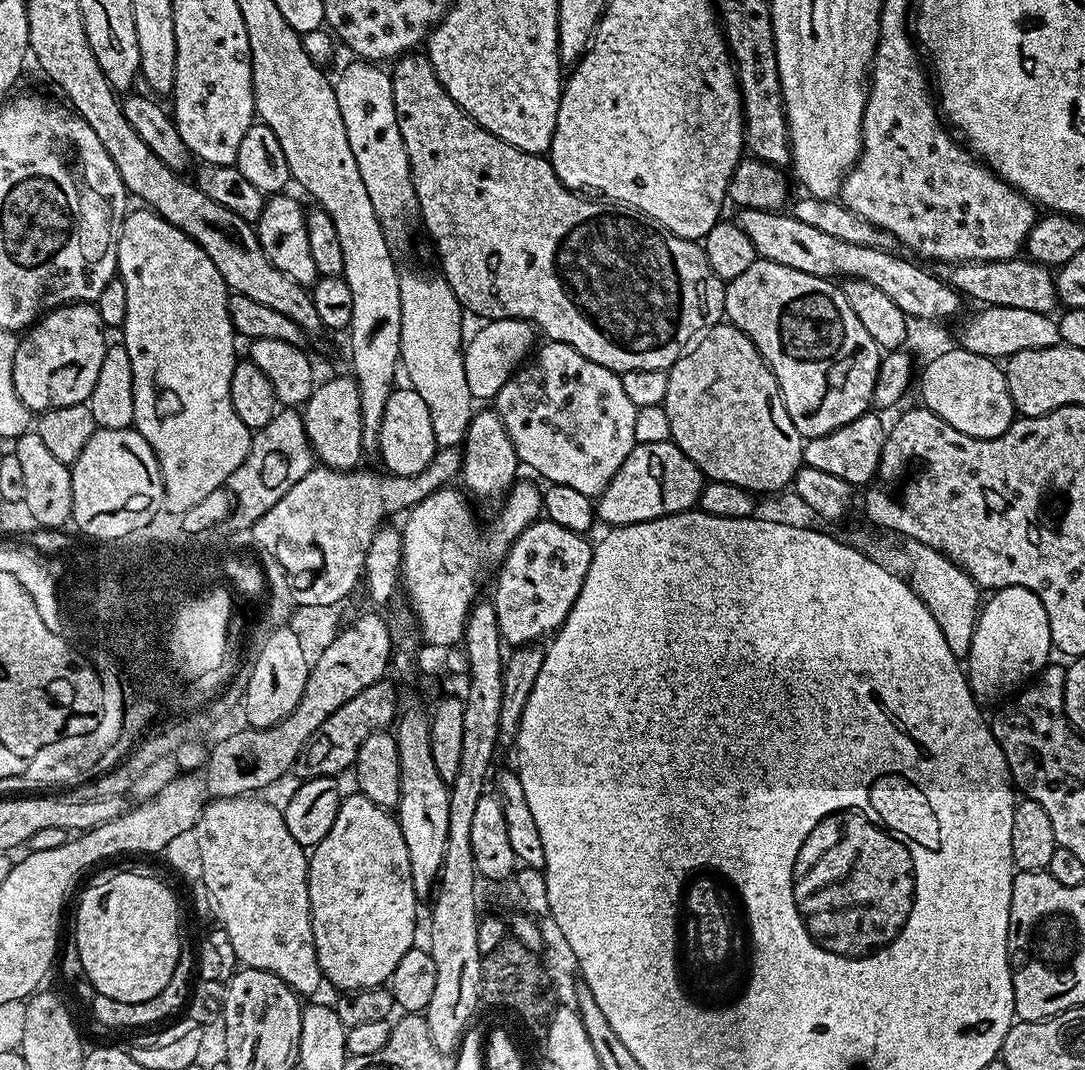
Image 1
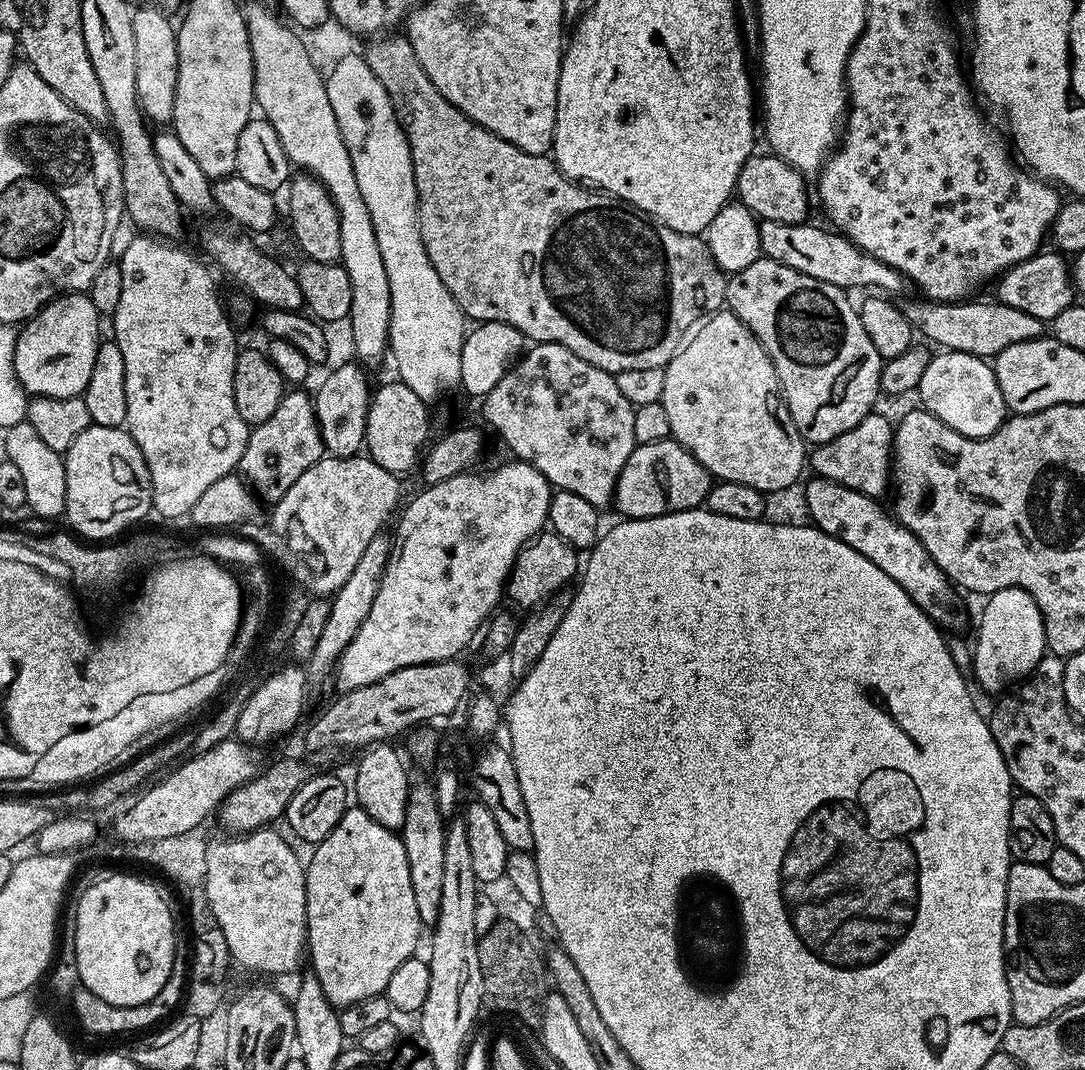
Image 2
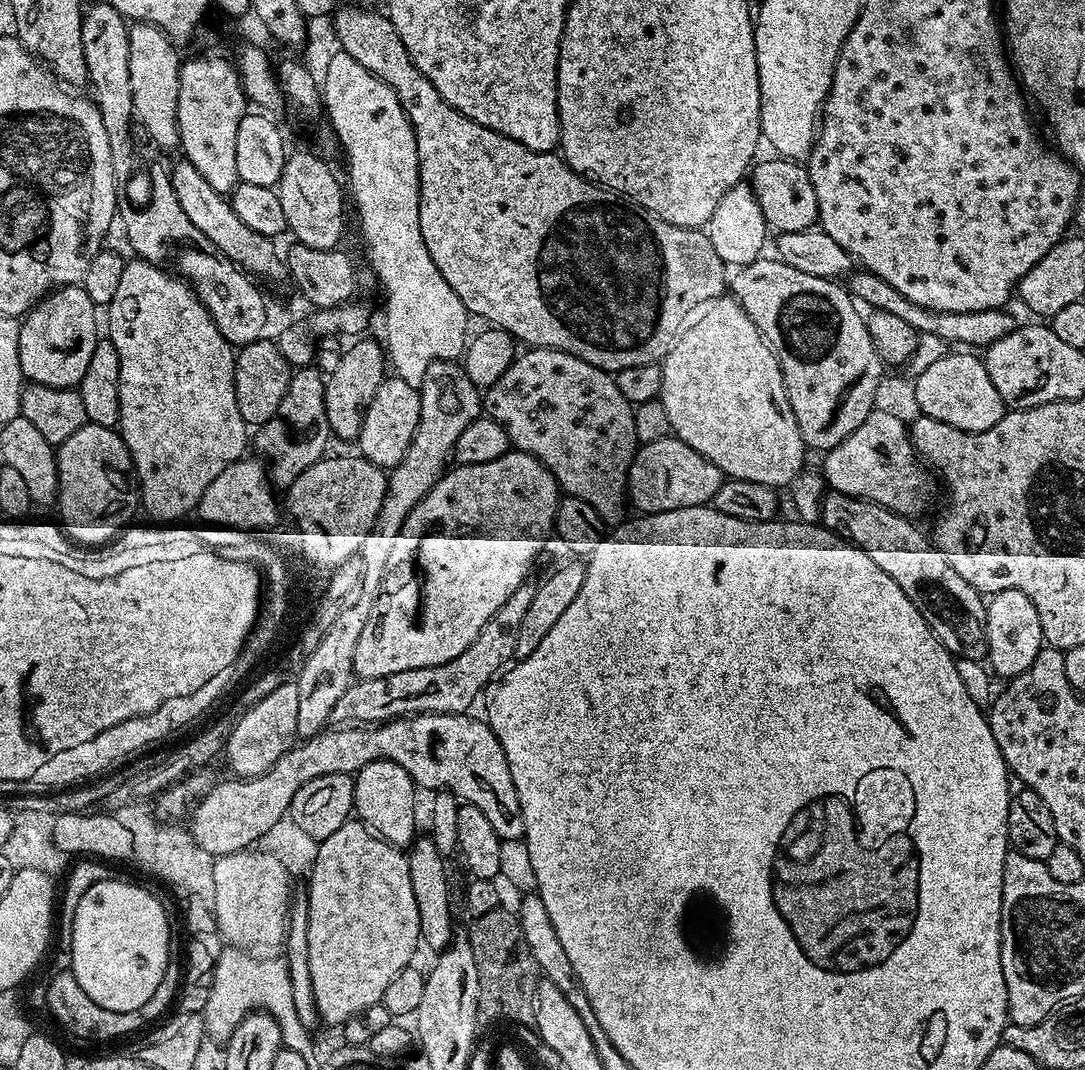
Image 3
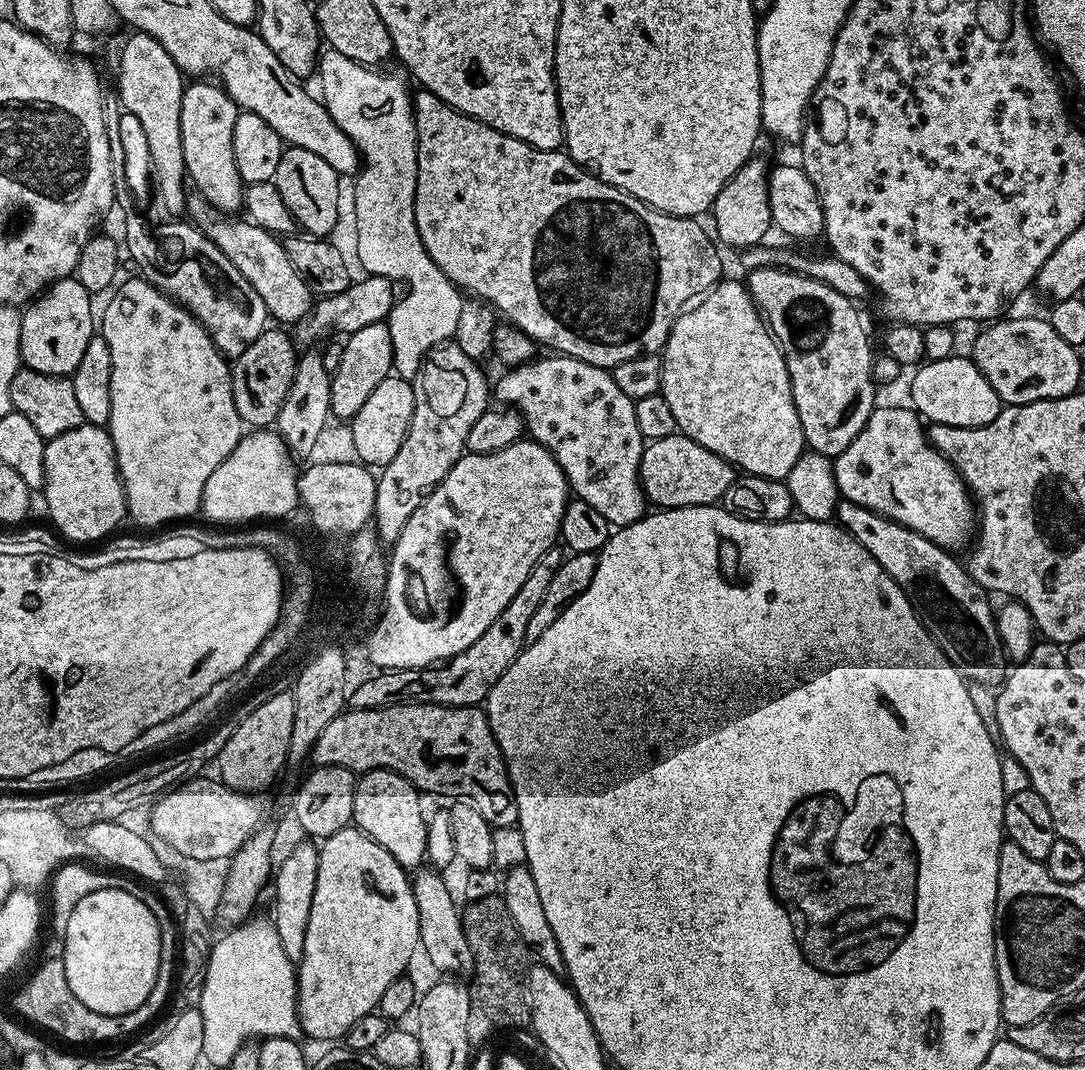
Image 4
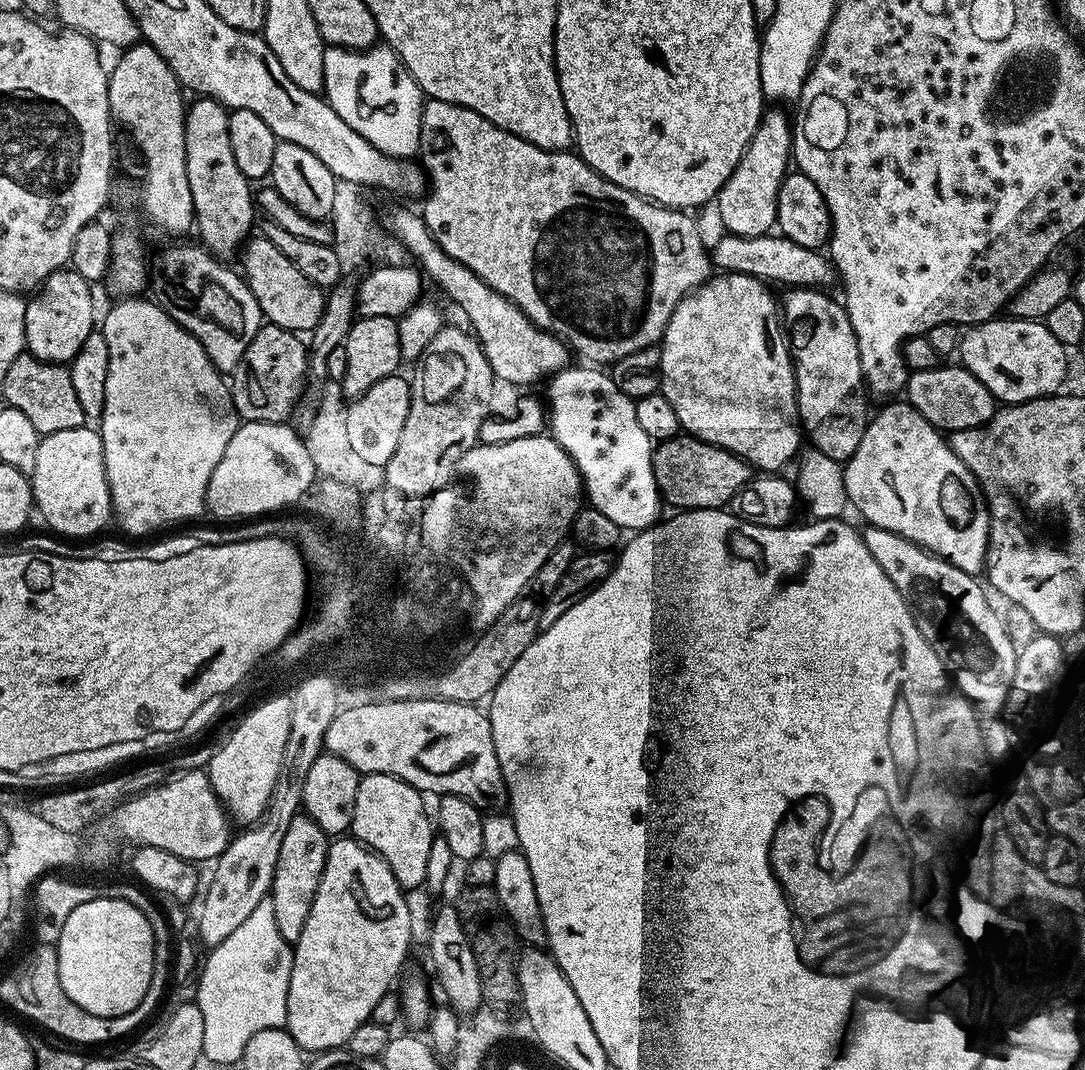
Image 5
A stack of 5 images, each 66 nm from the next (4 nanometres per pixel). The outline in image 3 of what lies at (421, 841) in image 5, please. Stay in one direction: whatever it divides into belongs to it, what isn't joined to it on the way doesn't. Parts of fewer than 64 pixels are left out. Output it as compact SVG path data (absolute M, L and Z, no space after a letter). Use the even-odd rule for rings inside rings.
M375 760L362 766L360 772L355 773L354 802L355 815L360 823L372 829L377 836L382 837L395 848L407 849L418 835L416 829L416 792L418 785L412 781L410 774L398 762L389 760Z

